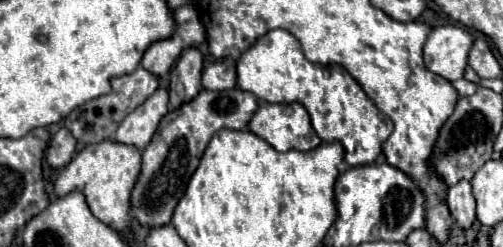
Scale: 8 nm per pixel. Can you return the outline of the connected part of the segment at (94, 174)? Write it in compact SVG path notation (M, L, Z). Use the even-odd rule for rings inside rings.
M103 140L99 144L87 144L75 158L59 172L55 180L55 194L65 196L73 190L81 190L87 198L91 212L115 230L127 230L131 224L129 218L129 196L135 186L135 180L141 170L141 152L135 146Z

